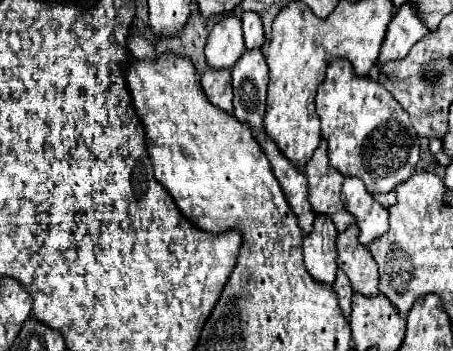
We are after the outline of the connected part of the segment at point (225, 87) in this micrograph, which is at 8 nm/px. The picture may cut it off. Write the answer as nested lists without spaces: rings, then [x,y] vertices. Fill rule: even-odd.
[[[207,69],[201,77],[201,87],[203,87],[207,99],[215,107],[231,113],[233,87],[231,87],[231,71],[229,69]]]

